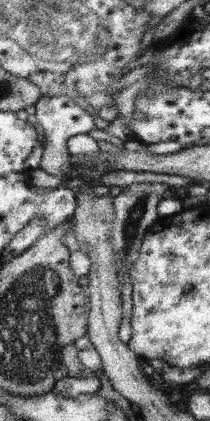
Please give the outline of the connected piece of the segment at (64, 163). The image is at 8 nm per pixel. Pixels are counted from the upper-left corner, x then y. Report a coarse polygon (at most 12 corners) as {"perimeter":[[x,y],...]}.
{"perimeter":[[67,95],[34,104],[44,129],[43,174],[70,180],[67,142],[96,130],[93,118]]}

